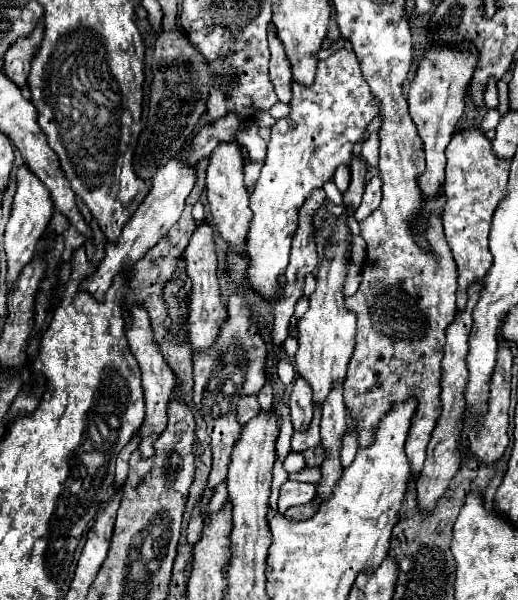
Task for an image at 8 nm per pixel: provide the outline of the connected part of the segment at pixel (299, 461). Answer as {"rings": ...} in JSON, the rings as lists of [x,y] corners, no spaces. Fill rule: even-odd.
{"rings":[[[289,453],[287,457],[285,457],[285,461],[283,461],[283,469],[287,471],[287,473],[297,473],[297,471],[301,471],[305,467],[305,459],[303,459],[303,455],[301,453]]]}

